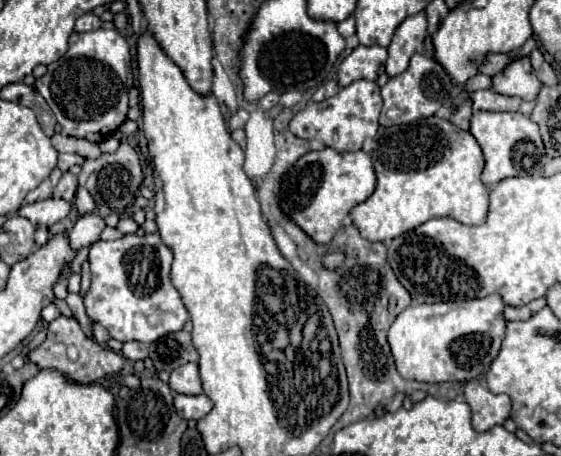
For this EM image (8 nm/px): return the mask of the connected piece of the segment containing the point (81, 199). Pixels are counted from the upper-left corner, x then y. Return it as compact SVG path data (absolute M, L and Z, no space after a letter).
M78 188L76 192L76 208L78 208L78 214L84 216L84 214L90 214L94 210L94 198L90 196L90 192L86 188Z

